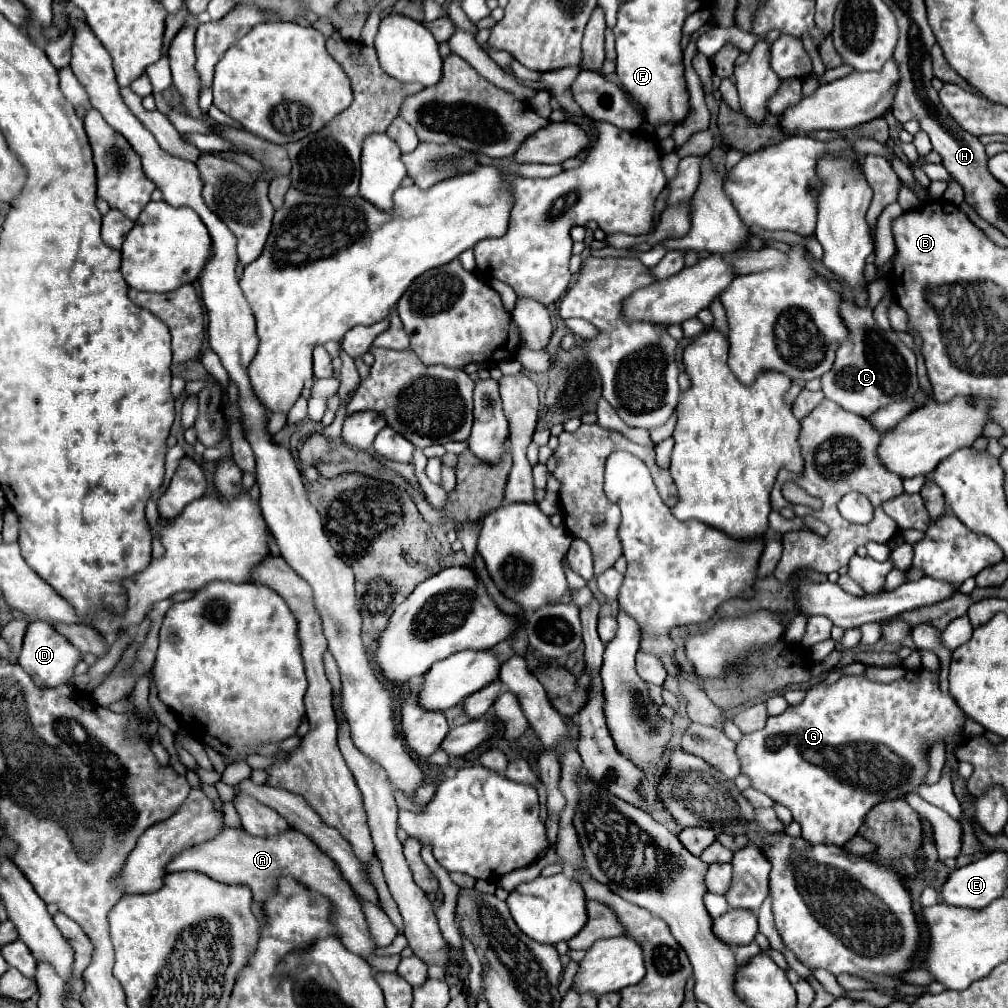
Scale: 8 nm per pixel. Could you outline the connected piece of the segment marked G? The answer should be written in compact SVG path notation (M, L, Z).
M923 669L915 681L901 677L891 683L871 681L863 675L843 675L837 683L809 687L799 705L789 705L785 713L769 717L765 729L743 735L737 743L737 757L741 761L741 773L753 781L753 787L793 813L793 819L803 827L805 839L843 847L855 837L875 803L903 799L907 793L917 791L929 771L927 753L931 747L935 743L945 745L963 725L965 715L953 697L939 689L937 673Z

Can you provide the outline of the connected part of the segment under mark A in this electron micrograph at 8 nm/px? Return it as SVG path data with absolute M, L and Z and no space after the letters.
M223 829L215 839L205 841L201 845L193 845L179 853L171 863L165 867L167 873L175 871L199 871L209 875L215 881L233 883L233 885L245 885L251 889L255 901L263 901L267 893L271 893L277 887L279 877L293 877L307 885L309 889L329 897L333 901L333 923L337 927L341 943L355 955L367 959L375 955L375 941L369 933L369 923L363 915L361 903L349 883L341 877L339 865L315 843L303 835L297 829L287 829L283 833L271 835L271 837L257 837L247 833L245 829Z

